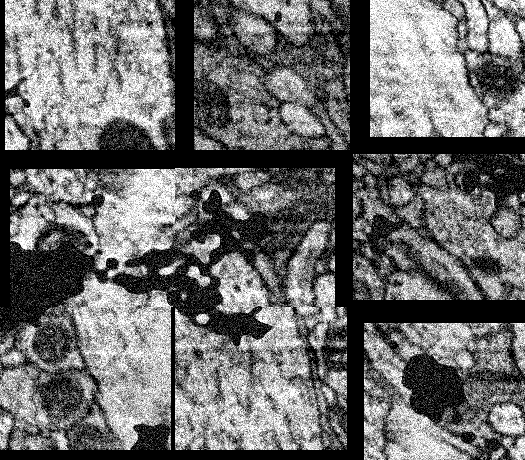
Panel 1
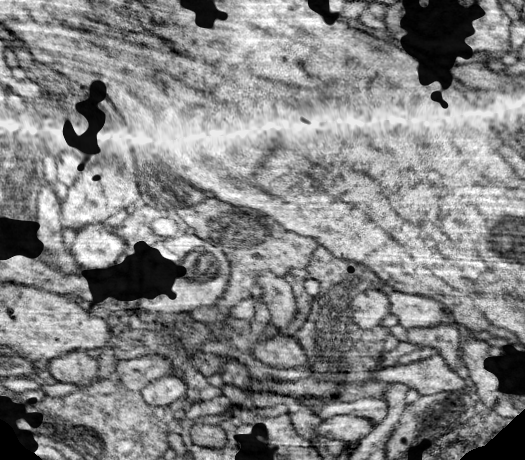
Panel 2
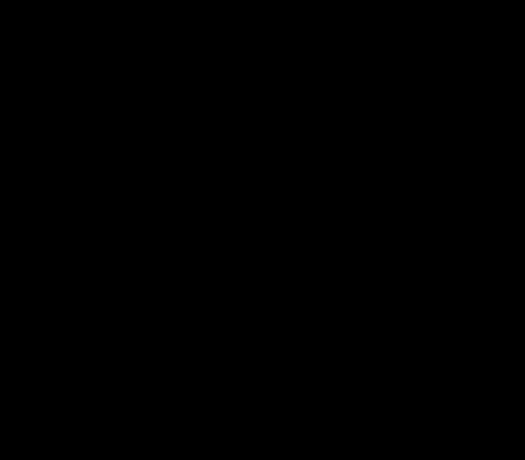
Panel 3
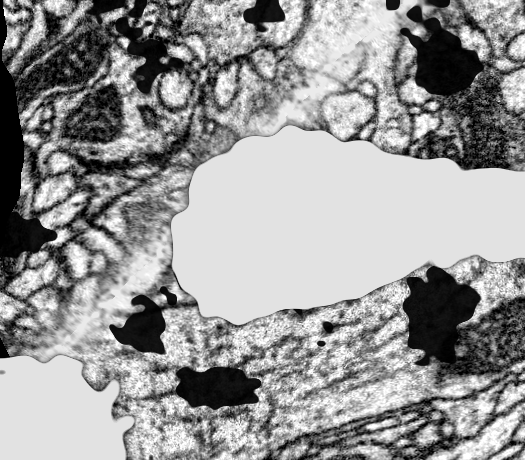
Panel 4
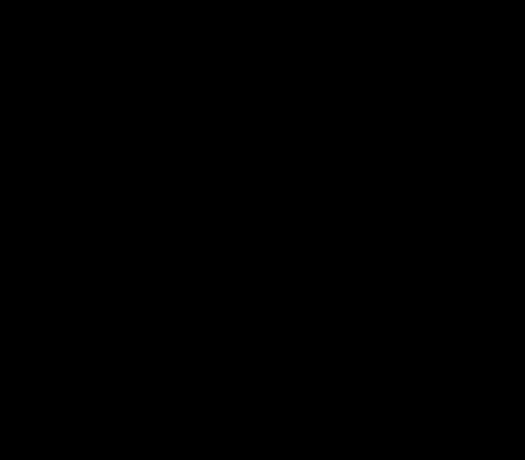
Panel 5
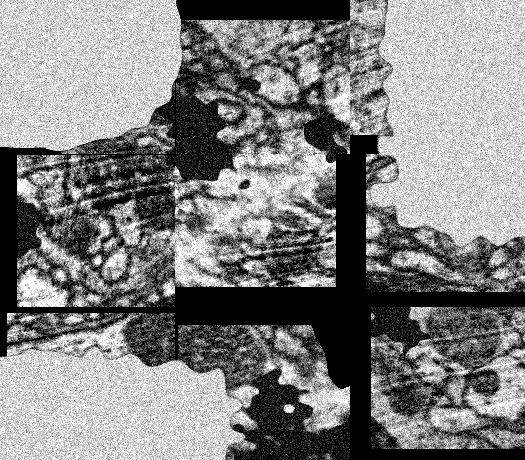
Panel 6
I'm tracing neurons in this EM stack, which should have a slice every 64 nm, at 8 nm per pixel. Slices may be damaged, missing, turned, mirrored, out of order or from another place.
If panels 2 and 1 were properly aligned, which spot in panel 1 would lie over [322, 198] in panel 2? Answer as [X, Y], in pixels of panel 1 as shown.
[182, 412]

